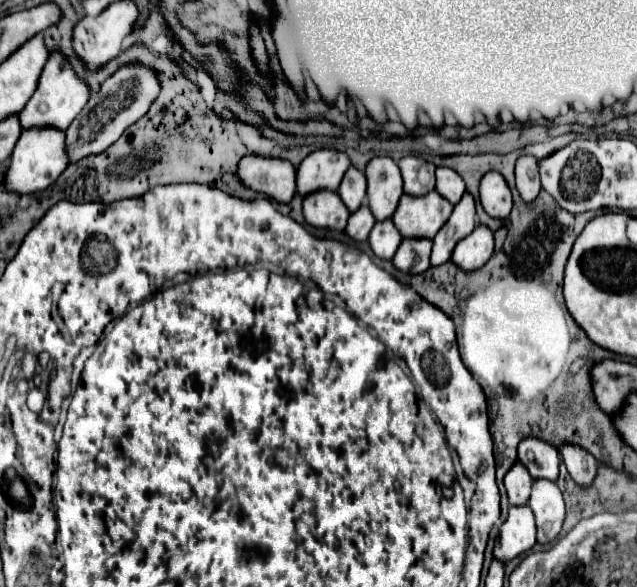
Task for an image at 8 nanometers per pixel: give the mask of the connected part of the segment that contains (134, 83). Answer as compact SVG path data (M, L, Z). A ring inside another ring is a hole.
M130 65L116 71L110 79L106 79L98 93L92 93L80 115L66 129L66 155L70 163L78 163L84 155L98 155L106 151L112 143L120 139L126 127L136 123L146 115L152 101L160 91L160 83L154 71L142 65Z

